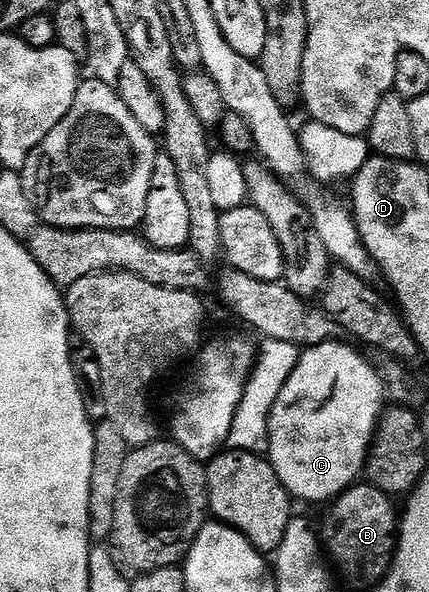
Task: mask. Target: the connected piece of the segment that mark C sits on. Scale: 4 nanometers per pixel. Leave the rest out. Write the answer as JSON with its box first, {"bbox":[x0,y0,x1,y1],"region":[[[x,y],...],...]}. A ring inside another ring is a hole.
{"bbox":[267,339,385,503],"region":[[[330,339],[319,346],[304,348],[293,375],[289,375],[289,383],[281,387],[281,395],[277,395],[277,403],[273,403],[267,453],[281,483],[292,498],[298,500],[300,497],[303,501],[327,503],[360,480],[385,408],[385,392],[376,368],[354,349],[354,344],[342,345],[340,341]]]}

